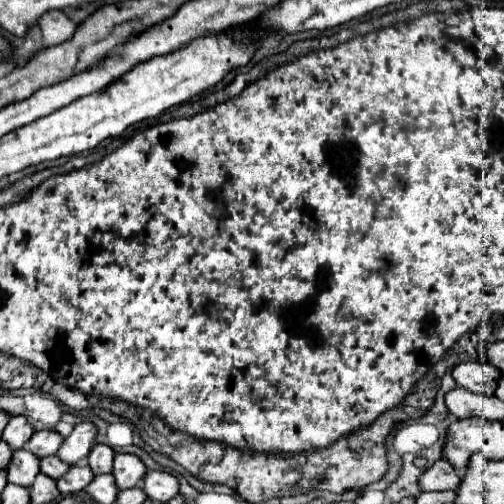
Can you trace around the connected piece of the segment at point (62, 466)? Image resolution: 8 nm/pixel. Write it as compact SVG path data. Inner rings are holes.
M56 455L52 457L44 457L40 459L40 473L52 477L52 479L58 479L60 475L64 475L64 471L68 471L70 467L66 463L60 463L60 459L56 459Z

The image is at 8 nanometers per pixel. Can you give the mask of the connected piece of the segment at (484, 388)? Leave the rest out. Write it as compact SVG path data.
M460 363L452 369L452 377L458 387L464 387L472 393L480 395L492 395L492 389L496 389L496 379L500 379L500 371L496 367L488 367L486 363Z

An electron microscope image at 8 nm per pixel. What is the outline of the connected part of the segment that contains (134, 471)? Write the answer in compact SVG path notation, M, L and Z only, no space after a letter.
M116 455L112 475L118 489L132 489L140 485L142 477L146 475L146 467L136 455Z

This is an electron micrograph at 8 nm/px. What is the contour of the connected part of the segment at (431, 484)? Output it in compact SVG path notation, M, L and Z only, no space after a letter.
M438 459L418 479L418 487L422 491L456 491L456 483L460 483L460 477L444 459Z

